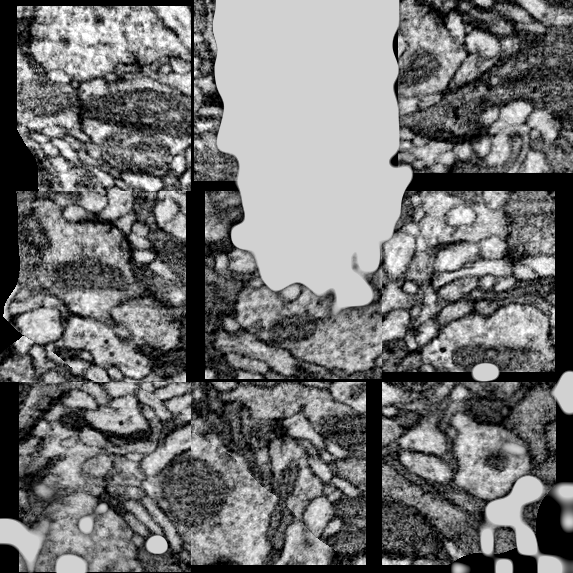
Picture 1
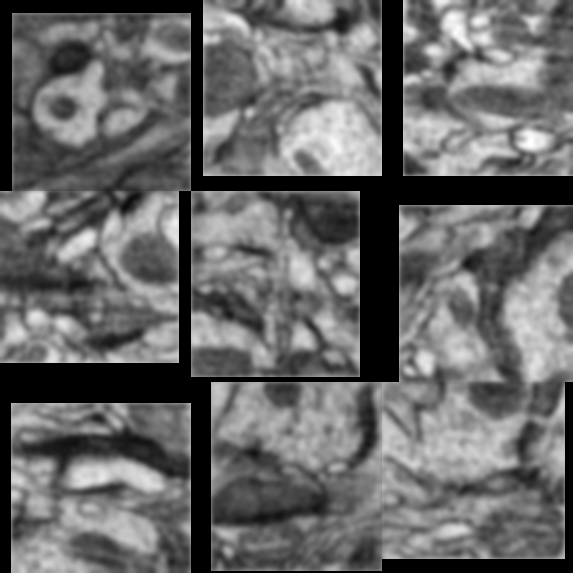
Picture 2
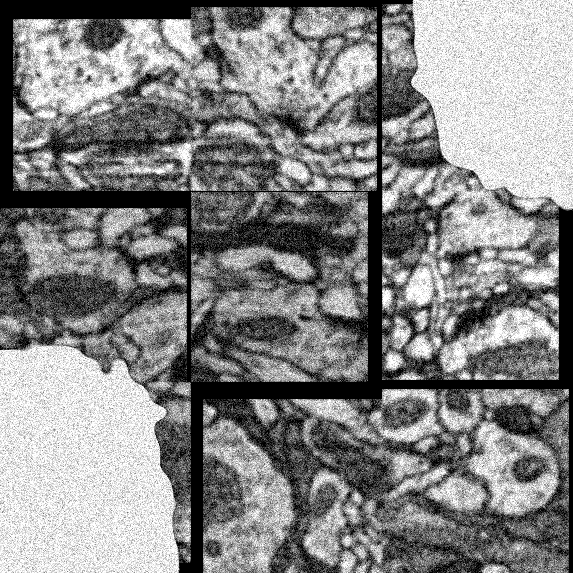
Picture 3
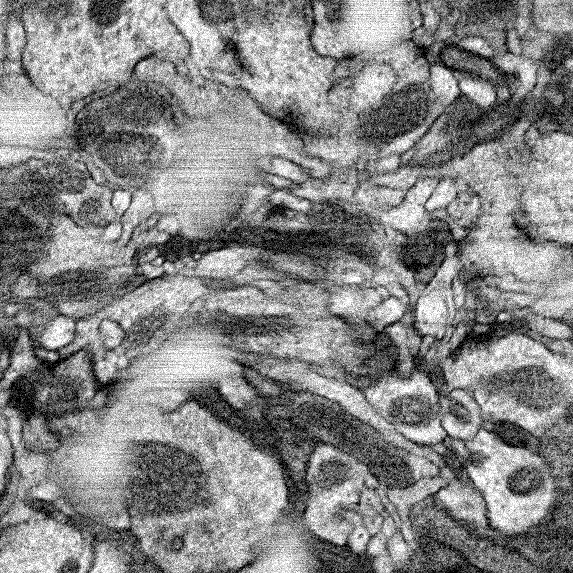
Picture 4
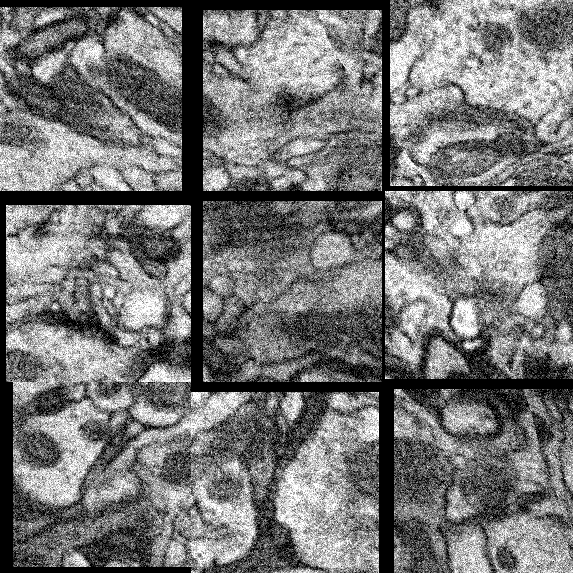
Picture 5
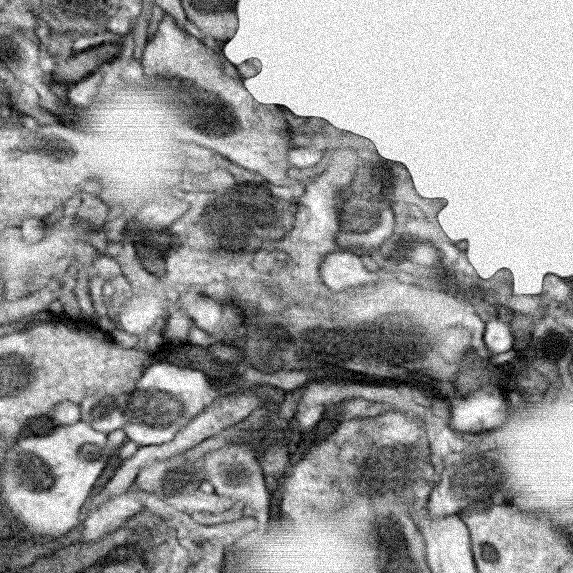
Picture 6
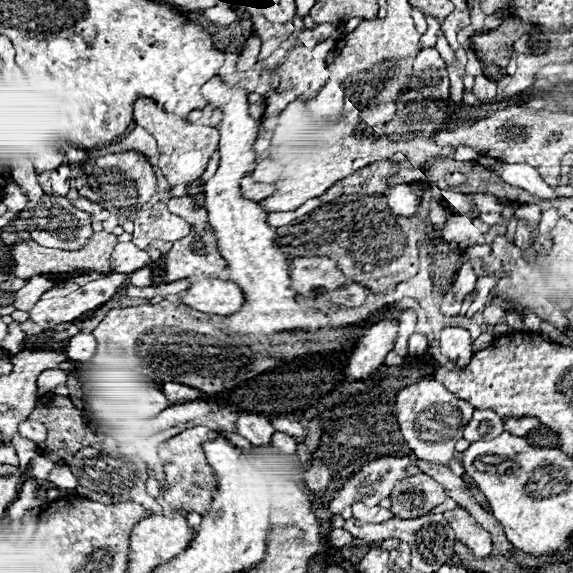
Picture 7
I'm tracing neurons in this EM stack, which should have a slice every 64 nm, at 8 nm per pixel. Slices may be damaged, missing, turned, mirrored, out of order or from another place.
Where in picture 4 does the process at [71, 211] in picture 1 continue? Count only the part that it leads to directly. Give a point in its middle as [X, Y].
[114, 231]

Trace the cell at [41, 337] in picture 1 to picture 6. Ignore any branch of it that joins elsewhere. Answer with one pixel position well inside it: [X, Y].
[497, 337]

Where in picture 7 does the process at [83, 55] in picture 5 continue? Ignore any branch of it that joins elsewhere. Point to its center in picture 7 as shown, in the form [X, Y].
[431, 75]

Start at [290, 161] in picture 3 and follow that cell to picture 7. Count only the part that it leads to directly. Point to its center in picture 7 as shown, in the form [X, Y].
[266, 172]

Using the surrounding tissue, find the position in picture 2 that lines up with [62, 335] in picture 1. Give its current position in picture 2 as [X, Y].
[515, 148]

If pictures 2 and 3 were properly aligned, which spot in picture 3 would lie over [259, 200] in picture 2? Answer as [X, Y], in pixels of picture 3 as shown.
[455, 205]

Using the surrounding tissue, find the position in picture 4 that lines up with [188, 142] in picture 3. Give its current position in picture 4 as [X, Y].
[174, 123]

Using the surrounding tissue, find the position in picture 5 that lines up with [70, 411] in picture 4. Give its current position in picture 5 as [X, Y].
[469, 412]

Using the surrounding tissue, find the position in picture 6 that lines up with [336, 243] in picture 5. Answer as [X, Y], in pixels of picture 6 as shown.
[345, 262]

